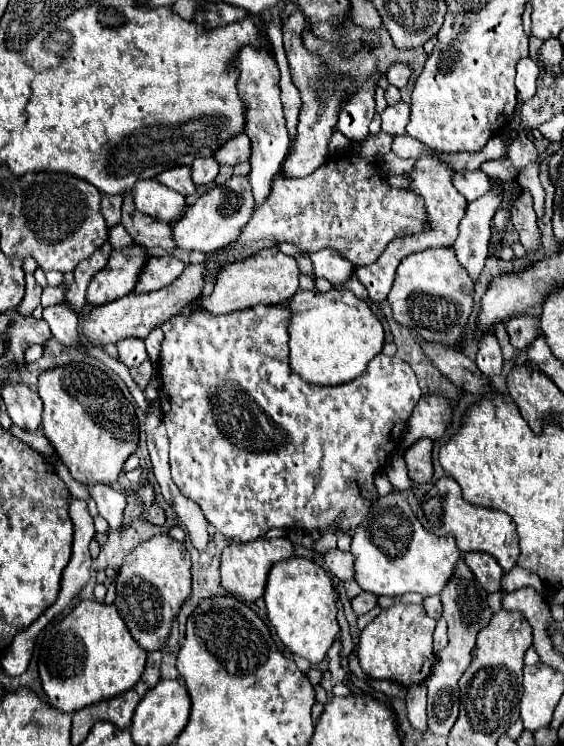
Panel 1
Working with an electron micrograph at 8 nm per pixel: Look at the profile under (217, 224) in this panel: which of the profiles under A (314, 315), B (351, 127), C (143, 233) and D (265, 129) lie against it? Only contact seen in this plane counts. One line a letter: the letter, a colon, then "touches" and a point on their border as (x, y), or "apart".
A: apart
B: apart
C: touches (173, 235)
D: touches (251, 191)

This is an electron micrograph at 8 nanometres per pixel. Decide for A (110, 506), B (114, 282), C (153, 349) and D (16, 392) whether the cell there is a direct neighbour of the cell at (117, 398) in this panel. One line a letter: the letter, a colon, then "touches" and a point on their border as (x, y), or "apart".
A: touches (99, 483)
B: apart
C: apart
D: touches (43, 405)

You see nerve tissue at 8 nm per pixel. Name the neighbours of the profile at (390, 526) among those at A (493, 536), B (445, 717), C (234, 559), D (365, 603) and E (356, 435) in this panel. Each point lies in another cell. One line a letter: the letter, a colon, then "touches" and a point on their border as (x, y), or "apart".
A: touches (439, 535)
B: touches (451, 575)
C: apart
D: touches (371, 592)
E: touches (366, 515)

